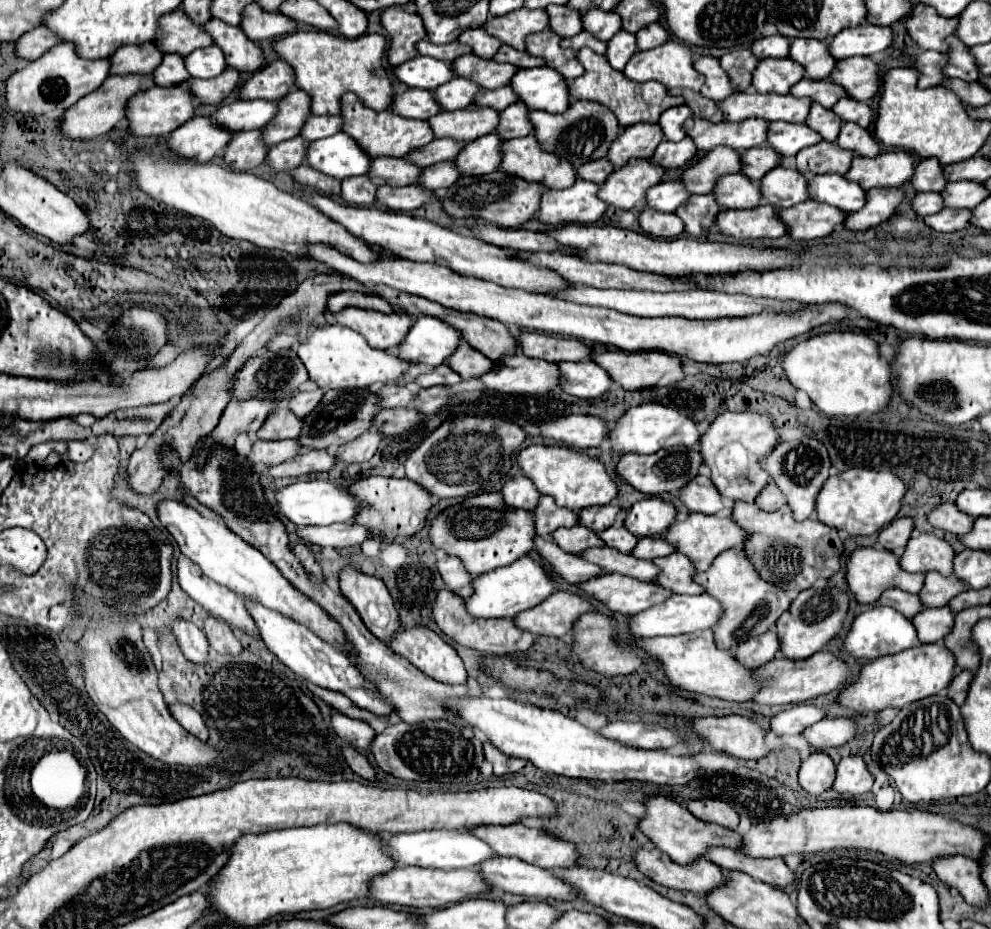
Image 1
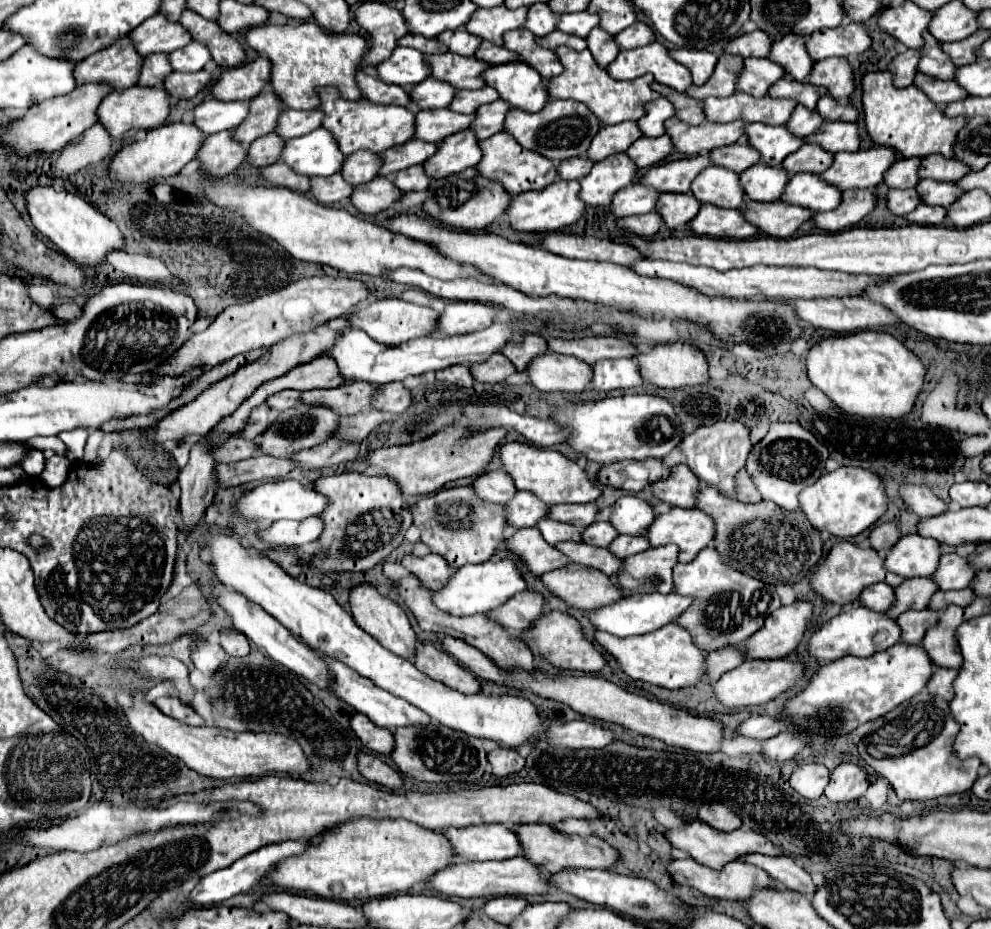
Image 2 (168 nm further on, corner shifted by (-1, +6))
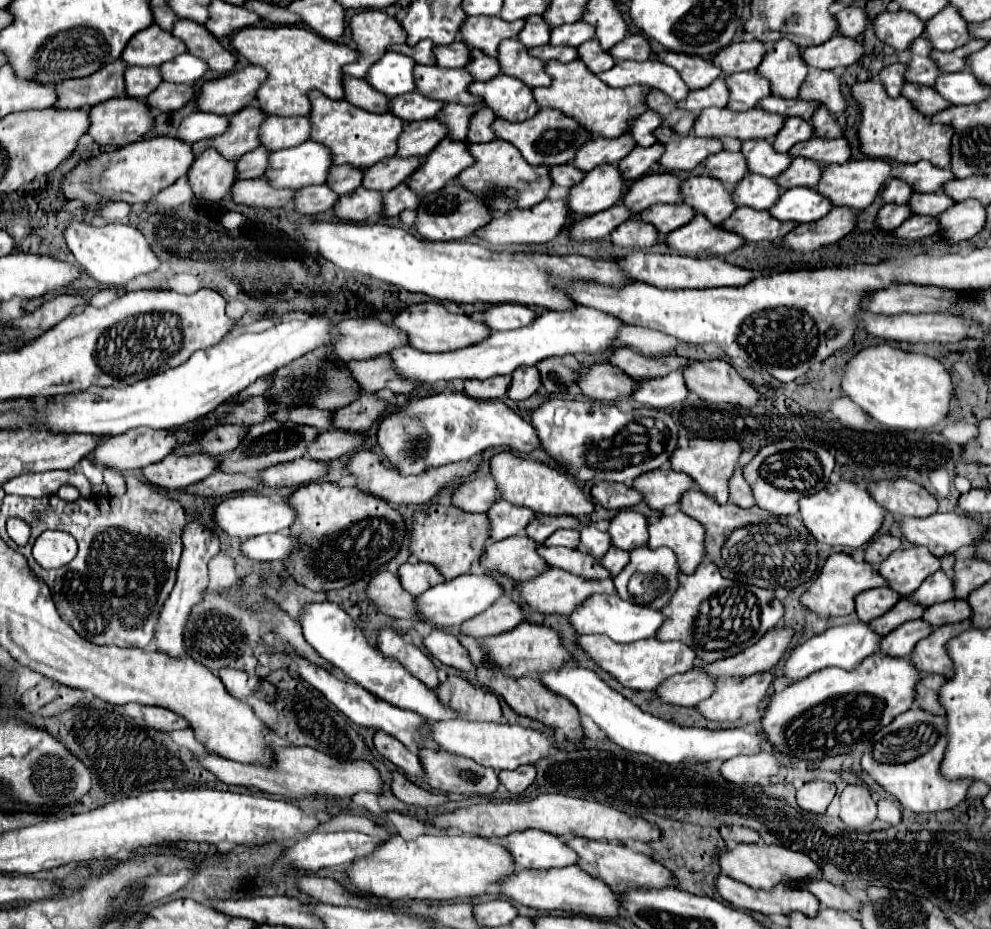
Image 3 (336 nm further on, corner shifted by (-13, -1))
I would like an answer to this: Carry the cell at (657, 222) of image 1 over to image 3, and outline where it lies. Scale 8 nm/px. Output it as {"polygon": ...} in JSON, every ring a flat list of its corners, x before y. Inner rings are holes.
{"polygon":[[632,219,630,223,622,223,622,227,616,227,610,233,612,243,628,247,628,249,644,249,648,251,660,241,660,233,652,223,644,223,638,219]]}

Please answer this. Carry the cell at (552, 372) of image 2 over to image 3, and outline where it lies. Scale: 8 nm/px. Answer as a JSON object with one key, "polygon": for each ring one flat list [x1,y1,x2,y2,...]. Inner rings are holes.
{"polygon":[[594,363,576,379,582,395,594,401,616,401,620,395,630,395,630,391,634,391,634,383,634,379,610,363]]}

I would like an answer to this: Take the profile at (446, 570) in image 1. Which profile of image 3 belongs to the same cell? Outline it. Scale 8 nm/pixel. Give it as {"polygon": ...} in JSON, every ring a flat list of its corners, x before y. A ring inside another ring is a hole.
{"polygon":[[404,563,398,571,398,577,402,581,402,587,414,597,446,581,444,575,430,563]]}

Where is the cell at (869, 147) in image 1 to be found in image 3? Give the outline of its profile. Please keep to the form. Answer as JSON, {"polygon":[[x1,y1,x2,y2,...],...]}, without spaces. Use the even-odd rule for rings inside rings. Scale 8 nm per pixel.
{"polygon":[[814,137,808,141,802,141,792,147,790,155,794,157,806,157,814,159,822,165,832,165,832,163,846,163,850,159,850,143,840,137,840,139,826,139,826,137]]}

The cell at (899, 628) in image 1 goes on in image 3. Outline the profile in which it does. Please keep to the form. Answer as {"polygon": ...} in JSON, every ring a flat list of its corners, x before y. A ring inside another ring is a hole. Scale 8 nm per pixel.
{"polygon":[[852,621,848,625,840,625,840,627,830,627,826,629,824,633,804,641,802,645,798,645,790,659,786,661,784,665,784,673,788,679,792,681,800,681,820,669,826,669,826,667,842,667,842,669,856,669,866,657,874,655,880,651,880,643,882,643,882,635,878,635,876,631,870,629,868,623,864,621]]}

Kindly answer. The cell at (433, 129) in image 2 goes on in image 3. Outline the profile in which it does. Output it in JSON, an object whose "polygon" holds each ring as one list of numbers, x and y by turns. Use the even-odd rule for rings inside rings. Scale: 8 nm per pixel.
{"polygon":[[438,119,408,123,398,143,398,155,400,157,426,157,444,137,448,137,448,127]]}

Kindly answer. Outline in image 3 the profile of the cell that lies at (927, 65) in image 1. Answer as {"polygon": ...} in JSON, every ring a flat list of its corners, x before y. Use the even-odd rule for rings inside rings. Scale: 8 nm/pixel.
{"polygon":[[894,63,890,67,884,67,880,71,880,81,886,87,886,93,892,97,898,97,902,93,904,87,904,73,906,73,906,65,904,63]]}

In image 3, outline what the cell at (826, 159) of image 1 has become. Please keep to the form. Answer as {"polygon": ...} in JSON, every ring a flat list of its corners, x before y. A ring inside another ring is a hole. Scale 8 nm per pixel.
{"polygon":[[796,157,794,163,776,179,780,189,790,189,790,187,816,187,822,177,822,165,812,159]]}

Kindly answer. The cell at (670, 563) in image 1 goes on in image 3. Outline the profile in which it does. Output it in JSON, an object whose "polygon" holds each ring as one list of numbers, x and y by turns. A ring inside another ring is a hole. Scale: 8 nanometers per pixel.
{"polygon":[[638,547,630,553,630,563,614,577,614,585,618,589,618,595,622,599,633,602,631,595,628,593,627,585,632,573,660,573,668,589,661,597,653,600,648,606,654,609,662,609,670,603,676,587,678,587,678,577,680,577,680,567,678,567,678,557,674,551,660,547,660,549,650,549,650,547]]}

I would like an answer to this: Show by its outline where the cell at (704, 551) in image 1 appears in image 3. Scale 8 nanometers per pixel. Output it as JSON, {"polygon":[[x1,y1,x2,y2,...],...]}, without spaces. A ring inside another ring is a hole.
{"polygon":[[679,505,666,506,660,519,648,527,648,533,650,533,648,547,650,549,670,547,678,555,678,563,682,567,682,573,686,573,686,575,694,573,696,567,706,557,706,529,702,527,702,523,698,523,696,519,692,519,690,515,681,511]]}

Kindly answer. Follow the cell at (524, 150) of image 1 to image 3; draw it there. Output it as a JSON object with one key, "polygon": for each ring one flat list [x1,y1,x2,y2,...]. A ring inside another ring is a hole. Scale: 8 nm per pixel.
{"polygon":[[494,139,486,145,470,143,470,153,474,155,474,159,478,159,478,163,474,163,474,167,468,167,466,171,462,171,462,175,456,181,462,183,462,187,466,187,468,191,474,191,486,205,490,205,492,211,506,213,514,207,526,209,526,207,534,207,536,203,540,203,548,197,548,191,552,187,550,169,534,167,534,165,526,163,522,159,520,151,512,143,506,143,502,139]]}

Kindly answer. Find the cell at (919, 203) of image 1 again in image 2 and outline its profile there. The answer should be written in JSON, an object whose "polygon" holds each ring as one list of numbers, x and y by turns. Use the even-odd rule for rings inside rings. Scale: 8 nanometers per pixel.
{"polygon":[[888,190,886,206,896,216,904,216,912,212,918,204,920,204,920,198,914,190]]}

